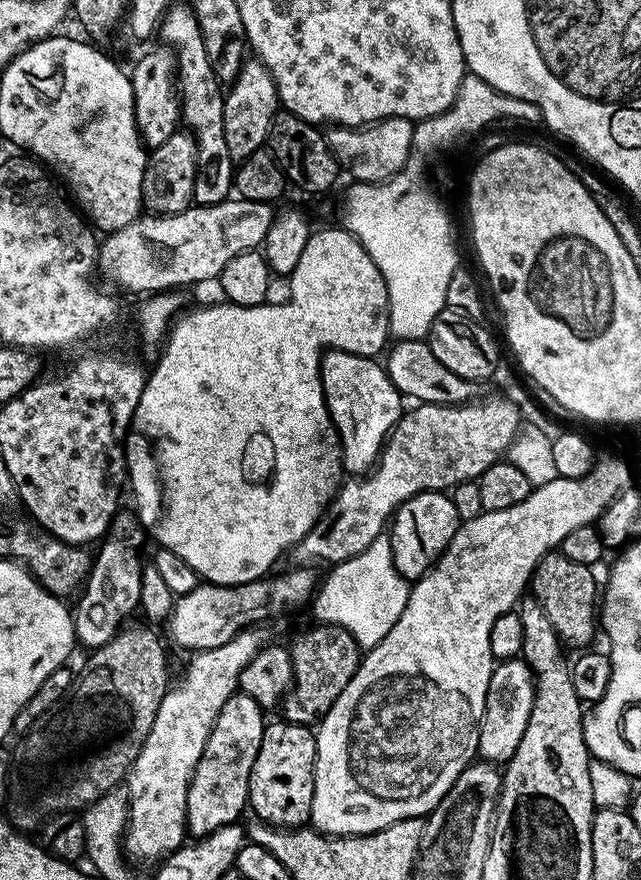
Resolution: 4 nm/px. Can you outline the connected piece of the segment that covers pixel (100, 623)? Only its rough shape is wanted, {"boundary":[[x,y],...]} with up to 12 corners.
{"boundary":[[120,510],[74,612],[77,641],[108,644],[141,607],[143,530]]}

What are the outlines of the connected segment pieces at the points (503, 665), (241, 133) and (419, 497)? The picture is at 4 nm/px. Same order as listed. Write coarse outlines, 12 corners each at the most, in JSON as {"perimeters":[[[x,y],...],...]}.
{"perimeters":[[[523,659],[493,667],[476,752],[507,764],[535,693]],[[245,59],[224,98],[233,162],[265,147],[277,111],[266,66]],[[447,491],[419,492],[396,509],[396,568],[415,582],[462,523]]]}

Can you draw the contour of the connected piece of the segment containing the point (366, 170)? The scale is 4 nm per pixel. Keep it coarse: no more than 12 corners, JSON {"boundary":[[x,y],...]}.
{"boundary":[[392,116],[327,133],[356,182],[383,184],[412,153],[413,121]]}

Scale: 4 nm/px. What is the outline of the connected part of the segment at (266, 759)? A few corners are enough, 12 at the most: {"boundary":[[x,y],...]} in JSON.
{"boundary":[[269,723],[247,807],[291,830],[312,814],[316,738]]}

